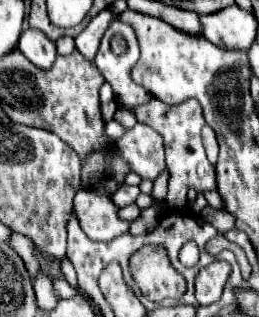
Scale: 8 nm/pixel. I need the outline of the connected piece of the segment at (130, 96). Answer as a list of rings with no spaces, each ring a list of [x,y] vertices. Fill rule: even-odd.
[[[114,21],[106,29],[106,33],[100,41],[100,49],[98,49],[98,55],[96,55],[96,67],[100,69],[104,79],[112,85],[114,95],[120,101],[124,101],[126,107],[128,105],[130,107],[132,105],[142,105],[148,99],[152,99],[152,93],[148,93],[144,87],[136,85],[130,77],[130,71],[138,63],[138,59],[140,59],[140,47],[138,47],[138,39],[136,39],[136,33],[134,33],[132,25]],[[116,33],[122,33],[124,39],[128,41],[128,51],[122,57],[116,57],[116,55],[110,53],[110,41],[112,35],[116,35]]]

